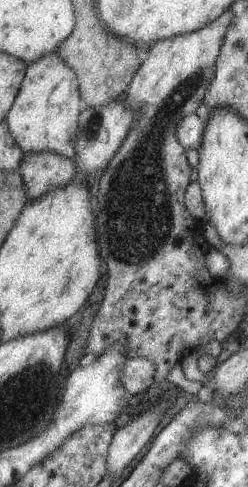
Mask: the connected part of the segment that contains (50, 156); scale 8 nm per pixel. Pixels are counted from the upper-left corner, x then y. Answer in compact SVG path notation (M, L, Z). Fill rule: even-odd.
M34 153L22 161L19 171L28 199L38 199L72 183L80 175L74 160L56 153Z

